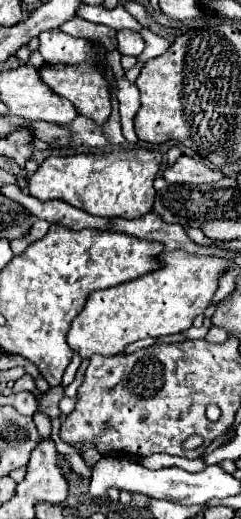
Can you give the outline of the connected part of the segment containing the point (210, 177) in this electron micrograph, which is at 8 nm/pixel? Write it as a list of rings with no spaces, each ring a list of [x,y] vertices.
[[[181,156],[171,168],[163,172],[163,178],[171,184],[205,184],[223,177],[221,172],[211,170],[203,162],[189,156]]]

